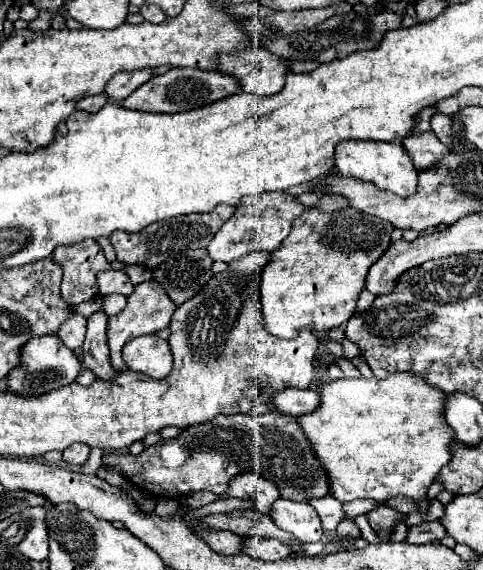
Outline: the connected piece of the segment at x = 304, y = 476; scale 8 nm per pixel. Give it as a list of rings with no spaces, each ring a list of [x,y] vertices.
[[[264,413],[264,415],[218,415],[216,419],[200,425],[192,425],[184,429],[182,435],[170,441],[158,441],[156,445],[144,449],[140,455],[104,455],[102,457],[104,467],[116,467],[126,475],[132,483],[136,483],[142,491],[152,493],[156,497],[172,497],[180,499],[188,493],[208,489],[216,495],[222,495],[228,491],[228,481],[244,471],[256,471],[264,475],[268,481],[272,481],[284,499],[290,501],[306,501],[310,497],[324,497],[328,495],[328,477],[320,463],[314,459],[312,447],[308,439],[304,437],[296,417],[280,415],[280,413]]]

